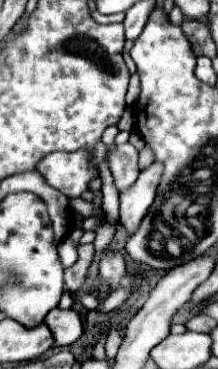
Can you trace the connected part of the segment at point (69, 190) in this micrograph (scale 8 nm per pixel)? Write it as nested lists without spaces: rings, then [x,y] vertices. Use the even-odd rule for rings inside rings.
[[[87,150],[51,152],[37,164],[37,170],[47,184],[51,182],[53,188],[69,198],[81,196],[89,188],[89,182],[99,178],[99,170],[91,166]]]

